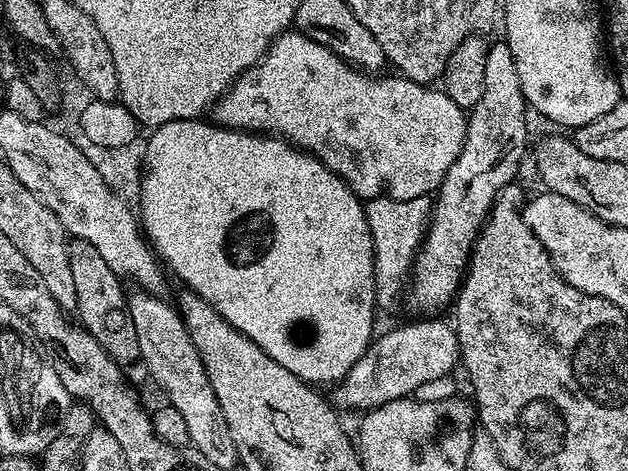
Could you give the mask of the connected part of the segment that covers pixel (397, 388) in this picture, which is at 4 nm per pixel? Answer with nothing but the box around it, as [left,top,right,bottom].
[331,318,461,410]

